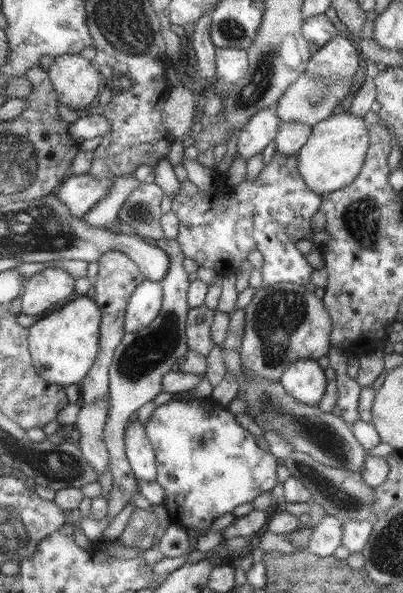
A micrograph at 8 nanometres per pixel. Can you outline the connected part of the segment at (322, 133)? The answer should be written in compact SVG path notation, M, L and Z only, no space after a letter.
M346 111L312 126L310 135L295 155L298 173L306 187L319 196L348 185L358 175L369 142L368 129L362 118Z

